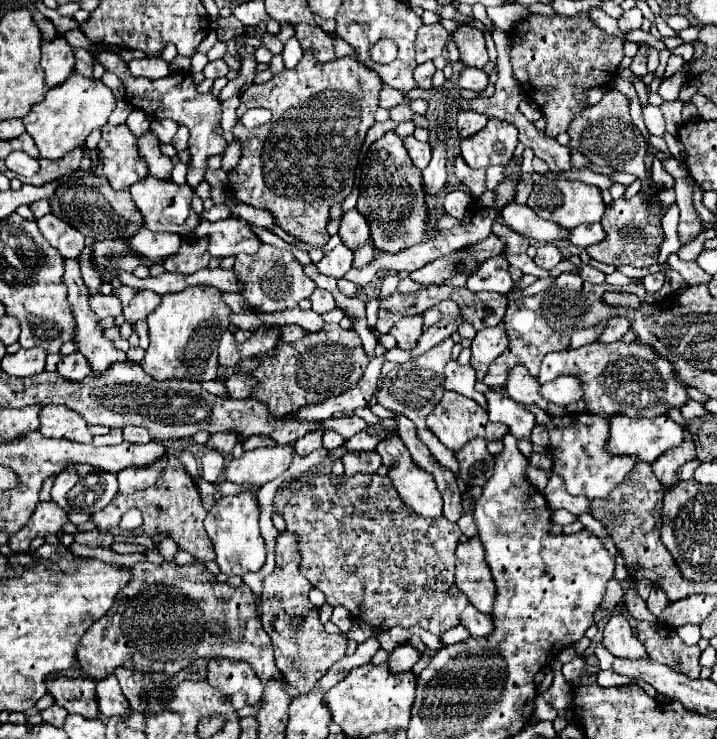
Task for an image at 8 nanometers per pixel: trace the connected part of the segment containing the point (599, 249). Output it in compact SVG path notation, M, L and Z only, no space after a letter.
M635 194L631 200L619 198L615 202L611 202L603 214L601 220L607 236L603 242L589 246L587 254L603 264L613 264L613 266L625 266L631 264L635 268L645 268L651 264L657 264L657 256L659 256L659 246L663 242L663 230L661 230L661 220L651 214L645 206L645 200Z

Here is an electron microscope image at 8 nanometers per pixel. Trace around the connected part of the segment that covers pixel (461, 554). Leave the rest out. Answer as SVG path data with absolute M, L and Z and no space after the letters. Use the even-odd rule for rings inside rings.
M477 536L457 546L455 584L467 594L467 598L479 612L491 614L491 606L495 600L495 584L491 582L491 572L483 558L483 544Z

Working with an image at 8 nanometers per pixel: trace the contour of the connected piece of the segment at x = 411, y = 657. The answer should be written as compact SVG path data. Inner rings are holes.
M401 644L399 648L395 648L391 654L389 654L389 660L387 660L387 666L391 672L399 674L399 672L407 672L411 670L411 666L419 660L419 652L411 646L411 644Z

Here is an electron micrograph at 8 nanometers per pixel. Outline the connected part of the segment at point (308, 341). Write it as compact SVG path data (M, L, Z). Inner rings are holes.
M325 324L319 332L307 332L299 342L277 342L277 356L263 356L261 366L251 372L259 384L253 398L267 402L275 416L291 414L307 404L321 404L331 396L351 390L363 376L369 358L363 352L361 340L355 330L343 330L339 324Z

